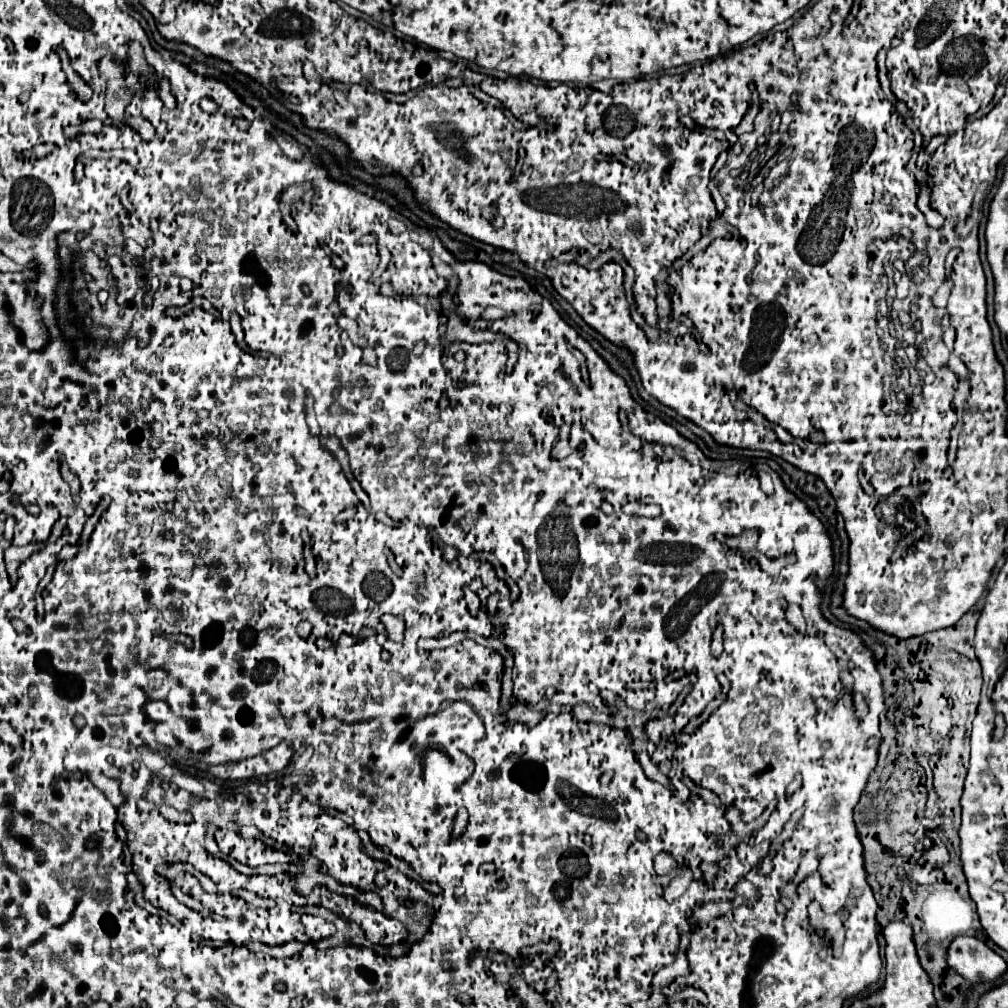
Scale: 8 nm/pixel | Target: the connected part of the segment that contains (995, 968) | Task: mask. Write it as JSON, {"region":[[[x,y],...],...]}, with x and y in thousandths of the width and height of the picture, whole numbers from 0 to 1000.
{"region":[[[950,929],[940,938],[940,958],[962,974],[988,972],[998,964],[998,954],[974,933]]]}

